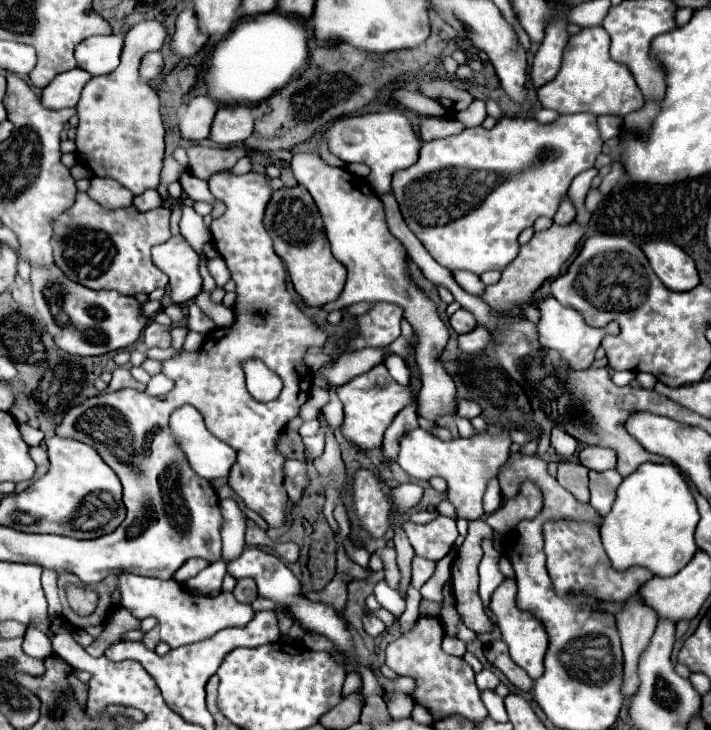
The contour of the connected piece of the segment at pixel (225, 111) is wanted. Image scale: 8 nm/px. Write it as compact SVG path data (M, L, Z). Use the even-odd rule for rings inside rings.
M224 105L216 113L210 139L216 145L228 147L246 141L252 135L252 129L254 129L254 115L250 105L232 105L232 107Z

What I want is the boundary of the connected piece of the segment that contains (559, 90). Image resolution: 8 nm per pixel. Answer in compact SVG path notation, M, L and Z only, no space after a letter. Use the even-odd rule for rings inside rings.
M604 27L582 29L578 35L572 35L560 73L550 83L538 89L538 99L542 107L554 109L558 113L596 113L620 117L640 109L644 105L644 97L640 95L632 73L624 65L612 61L608 49L610 37Z

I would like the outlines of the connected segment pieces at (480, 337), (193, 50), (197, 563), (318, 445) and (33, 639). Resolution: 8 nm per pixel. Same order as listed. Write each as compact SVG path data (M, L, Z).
M474 329L458 337L458 347L464 353L480 353L490 345L490 341L492 341L492 335L486 329Z
M184 9L176 19L176 31L170 39L172 53L178 55L180 59L190 59L204 47L206 41L208 41L208 37L204 33L200 33L194 11Z
M188 559L178 571L176 571L176 575L174 575L174 579L178 581L178 583L184 583L184 581L188 581L188 579L192 579L194 575L198 575L202 569L206 569L208 567L208 561L206 559Z
M320 429L320 433L314 437L302 437L302 441L310 455L310 461L316 461L324 453L324 429Z
M27 628L22 648L27 655L40 659L51 655L53 652L48 636L34 628Z

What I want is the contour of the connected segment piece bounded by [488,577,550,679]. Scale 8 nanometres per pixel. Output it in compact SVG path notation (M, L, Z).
M504 579L502 585L492 593L490 605L492 613L498 617L498 627L502 631L502 641L510 647L510 657L516 665L520 665L532 679L538 679L544 673L544 655L548 651L550 639L544 625L528 611L520 611L516 607L516 579Z

